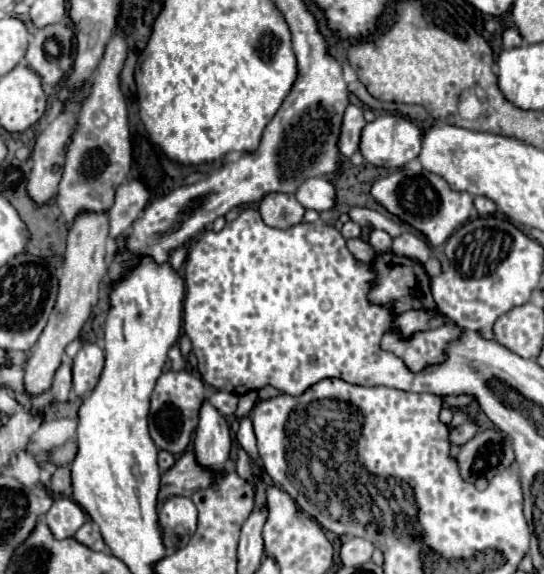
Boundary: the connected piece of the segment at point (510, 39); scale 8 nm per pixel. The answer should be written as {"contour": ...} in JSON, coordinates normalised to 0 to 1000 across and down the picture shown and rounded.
{"contour":[[[928,51],[921,64],[925,64],[925,82],[928,85],[943,85],[943,82],[954,82],[961,75],[961,68],[958,68],[950,51]]]}

